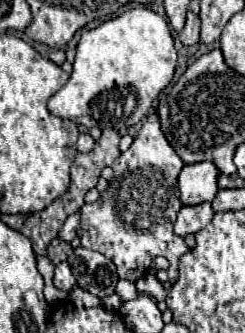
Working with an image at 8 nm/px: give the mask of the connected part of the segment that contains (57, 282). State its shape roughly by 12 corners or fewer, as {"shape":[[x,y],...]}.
{"shape":[[69,263],[55,267],[53,285],[61,291],[71,291],[75,277]]}

